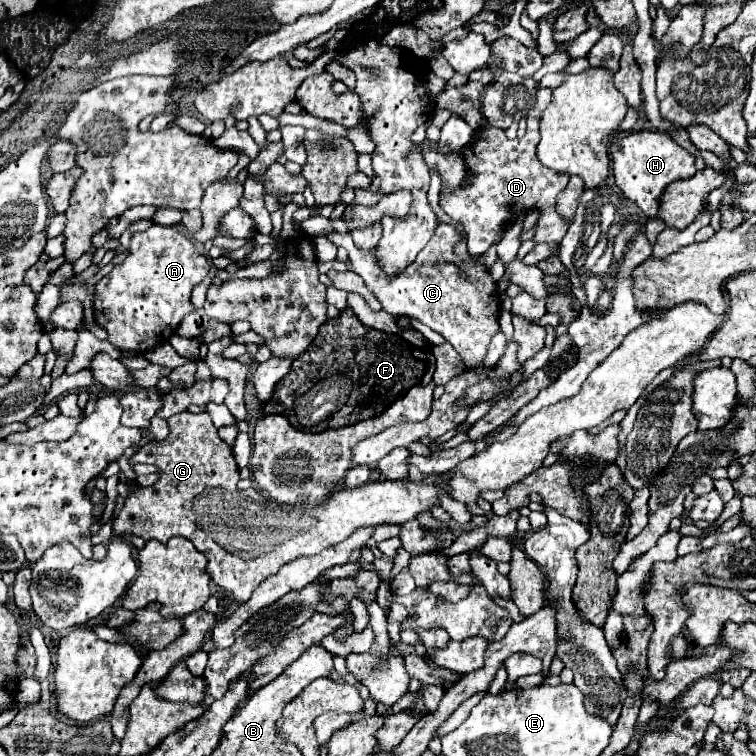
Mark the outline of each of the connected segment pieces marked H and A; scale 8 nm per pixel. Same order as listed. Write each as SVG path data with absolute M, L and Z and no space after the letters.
M640 130L620 136L610 144L610 158L616 186L626 194L630 202L638 204L638 208L648 218L654 218L658 214L660 196L670 182L684 180L696 174L694 158L682 146L678 146L666 132Z
M152 224L148 230L132 236L126 260L96 284L92 292L96 324L108 332L108 342L120 350L152 350L168 342L182 318L194 310L190 302L192 288L206 278L208 270L208 258L186 236L176 228Z

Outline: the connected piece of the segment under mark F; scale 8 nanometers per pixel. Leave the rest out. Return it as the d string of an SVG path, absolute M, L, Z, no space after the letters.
M348 308L338 320L328 320L320 326L308 350L292 362L290 374L276 384L274 398L264 404L264 412L290 418L292 408L294 418L304 430L322 432L382 414L418 384L424 372L426 362L412 356L412 344L400 336L386 336L366 328Z

